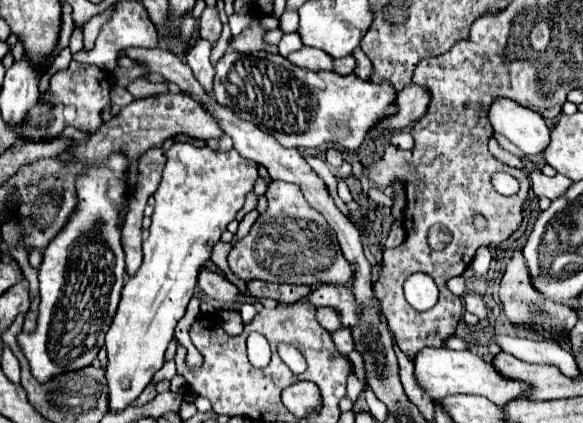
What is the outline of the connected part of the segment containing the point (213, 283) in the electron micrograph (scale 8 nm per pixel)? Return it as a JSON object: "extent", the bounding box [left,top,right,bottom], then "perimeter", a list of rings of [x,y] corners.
{"extent":[198,269,240,313],"perimeter":[[[202,269],[200,271],[200,277],[198,277],[198,287],[210,299],[218,301],[214,305],[214,311],[216,313],[222,313],[222,311],[236,311],[236,313],[240,313],[240,307],[238,307],[240,291],[222,273],[214,273],[214,271]]]}

